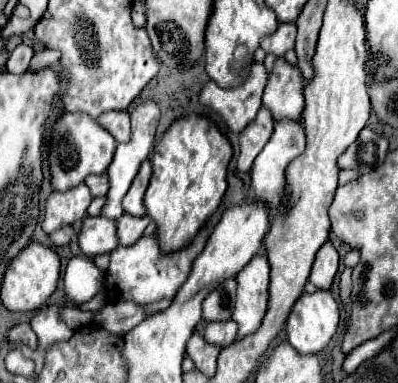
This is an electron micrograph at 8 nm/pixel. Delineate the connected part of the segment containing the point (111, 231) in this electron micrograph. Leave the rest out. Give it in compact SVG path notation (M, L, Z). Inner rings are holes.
M85 216L77 240L79 240L79 248L87 256L109 254L119 244L115 222L105 216Z

